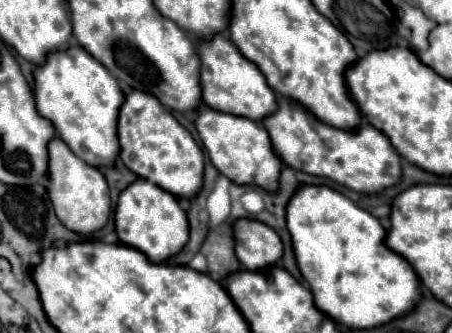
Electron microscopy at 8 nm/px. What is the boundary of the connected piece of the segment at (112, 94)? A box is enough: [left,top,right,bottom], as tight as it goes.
[33,44,125,166]

